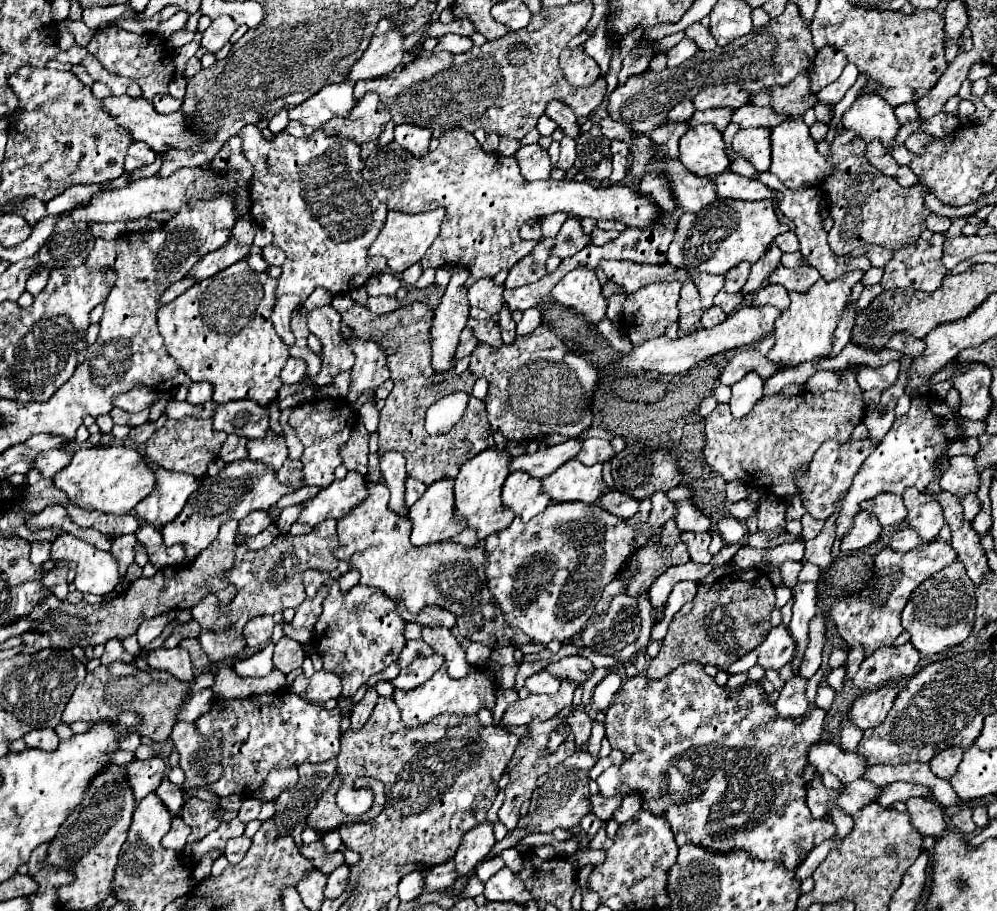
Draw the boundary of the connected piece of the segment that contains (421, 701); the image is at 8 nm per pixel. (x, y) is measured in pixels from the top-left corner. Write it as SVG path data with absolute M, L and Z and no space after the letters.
M443 665L429 681L415 687L413 691L397 691L393 701L401 709L401 717L405 727L419 727L421 723L429 723L429 719L443 715L443 713L457 713L457 715L477 715L481 707L495 707L495 691L497 683L483 673L479 667L471 667L471 671L461 679L451 679L447 675L447 667Z

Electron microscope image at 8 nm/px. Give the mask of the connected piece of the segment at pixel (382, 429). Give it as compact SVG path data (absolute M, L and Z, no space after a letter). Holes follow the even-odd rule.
M337 295L331 305L337 311L341 311L341 317L343 317L343 321L345 321L345 325L349 329L353 329L361 339L377 339L377 343L381 345L381 349L387 355L387 367L391 369L391 379L395 383L395 389L391 391L391 395L385 401L385 407L381 409L381 421L379 421L379 429L377 429L379 431L379 455L383 455L387 451L403 453L405 459L407 459L409 477L413 477L417 481L423 481L425 485L431 485L431 483L435 483L439 479L447 479L447 477L455 479L459 469L461 469L461 465L465 461L473 459L475 455L485 451L489 445L493 445L493 431L491 431L491 425L487 421L485 403L471 395L471 389L473 389L473 383L477 381L477 375L473 375L471 371L453 373L453 367L455 367L455 359L453 359L453 365L449 369L447 379L441 381L441 391L437 391L437 383L431 381L431 377L433 377L433 367L431 367L431 329L433 329L433 317L435 317L435 309L433 307L429 307L425 303L411 303L411 305L403 305L401 309L397 309L397 311L389 313L389 315L375 315L367 307L357 305L349 295ZM453 391L469 393L467 411L463 413L461 421L457 425L453 425L447 433L443 433L443 435L427 435L427 431L423 427L425 411L435 401L439 401L441 397L445 397L447 393L453 393Z

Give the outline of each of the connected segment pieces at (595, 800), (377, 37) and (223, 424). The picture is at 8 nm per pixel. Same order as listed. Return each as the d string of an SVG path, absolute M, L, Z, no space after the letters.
M589 795L587 797L589 801L591 801L591 813L595 813L599 819L603 819L603 821L609 821L611 819L611 815L613 815L613 811L619 807L619 803L621 803L621 799L613 799L613 797L609 797L609 799L605 799L605 797L601 797L601 795Z
M393 17L381 19L365 55L351 67L349 79L369 81L391 73L405 55L403 41L405 35L401 35L397 23L393 23Z
M249 401L225 403L219 405L213 417L213 427L245 439L259 439L269 429L269 409Z

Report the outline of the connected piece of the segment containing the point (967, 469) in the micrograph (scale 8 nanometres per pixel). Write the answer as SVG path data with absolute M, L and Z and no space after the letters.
M953 457L949 471L945 471L945 475L941 477L941 489L949 491L957 497L965 497L969 493L977 493L979 491L979 471L977 465L973 461L973 457Z

